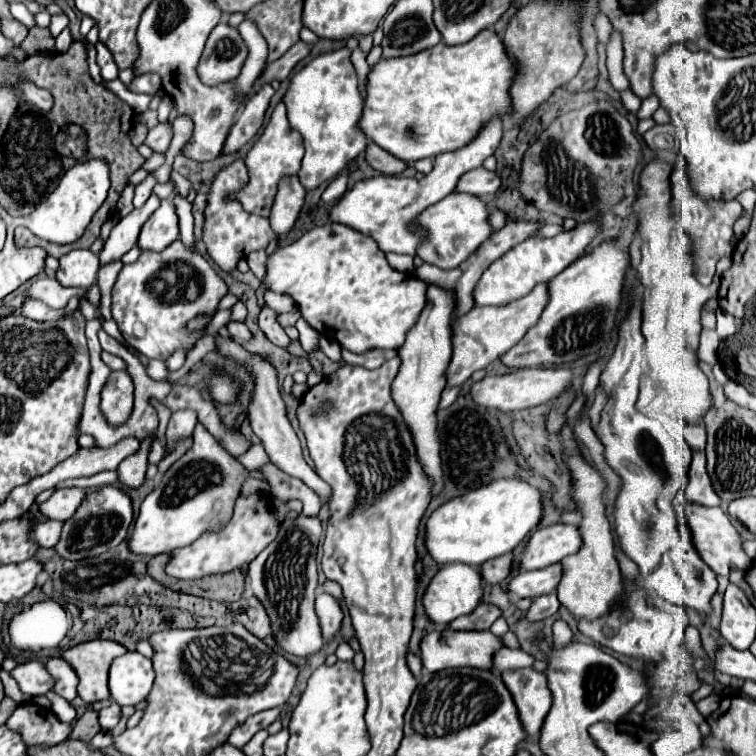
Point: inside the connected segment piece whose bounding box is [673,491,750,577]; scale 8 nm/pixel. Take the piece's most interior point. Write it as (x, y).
(718, 542)

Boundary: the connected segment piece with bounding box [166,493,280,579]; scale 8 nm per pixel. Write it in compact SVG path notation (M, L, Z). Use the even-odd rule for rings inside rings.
M268 493L240 495L234 505L234 513L230 521L220 531L204 533L192 545L172 553L170 561L166 563L166 575L176 579L200 579L212 573L230 573L236 569L244 571L248 569L250 561L254 561L254 557L258 557L258 553L262 553L262 549L266 549L266 545L270 545L270 541L276 539L278 525L280 521L272 513L272 503Z

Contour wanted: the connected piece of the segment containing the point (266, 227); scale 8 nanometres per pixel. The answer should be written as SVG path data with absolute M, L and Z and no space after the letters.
M244 159L232 161L228 167L222 167L220 173L214 177L208 197L206 197L206 207L204 207L204 229L202 229L202 239L208 247L210 257L216 261L216 265L222 271L232 271L236 269L238 261L244 259L248 253L256 249L266 249L269 243L278 239L278 235L270 227L270 221L252 213L246 213L238 201L228 201L228 193L236 193L246 185L248 181L248 171L244 165Z

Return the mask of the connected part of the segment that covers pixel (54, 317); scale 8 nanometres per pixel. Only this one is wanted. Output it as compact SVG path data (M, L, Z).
M28 299L22 305L22 313L30 319L36 319L36 321L58 321L58 317L68 317L70 313L74 313L74 299L70 299L66 309L62 309L62 311L54 311L48 305L44 305L42 301Z

